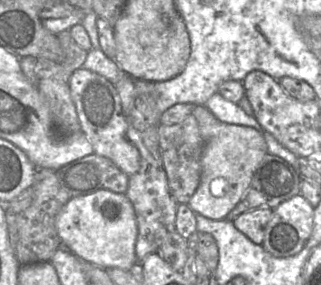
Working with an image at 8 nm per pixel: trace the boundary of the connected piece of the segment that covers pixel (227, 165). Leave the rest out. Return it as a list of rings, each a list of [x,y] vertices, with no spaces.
[[[206,105],[195,106],[192,113],[205,144],[201,157],[200,183],[187,205],[195,214],[212,220],[223,220],[247,191],[256,169],[267,153],[267,145],[256,129],[223,123]]]

